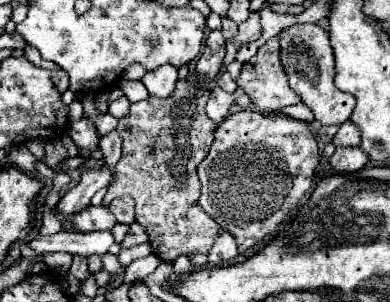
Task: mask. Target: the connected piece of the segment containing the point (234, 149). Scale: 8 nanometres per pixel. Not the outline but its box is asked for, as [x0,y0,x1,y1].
[198,113,318,255]

